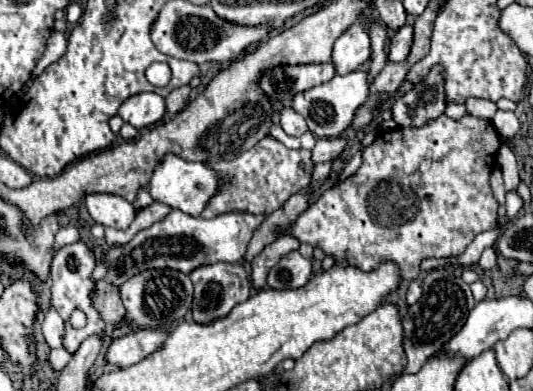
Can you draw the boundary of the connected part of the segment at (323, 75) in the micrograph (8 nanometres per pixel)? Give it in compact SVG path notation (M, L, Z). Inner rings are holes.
M331 63L323 65L277 65L263 71L261 91L271 101L281 101L283 105L291 103L291 99L307 91L315 85L331 81L335 75L335 67Z

